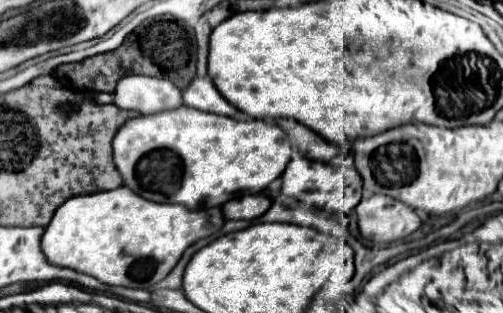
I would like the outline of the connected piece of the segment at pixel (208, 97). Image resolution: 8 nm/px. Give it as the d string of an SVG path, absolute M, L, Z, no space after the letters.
M195 77L189 87L183 91L183 103L187 107L207 111L207 113L217 113L217 115L227 115L233 119L241 119L243 113L233 107L213 85L209 77Z

